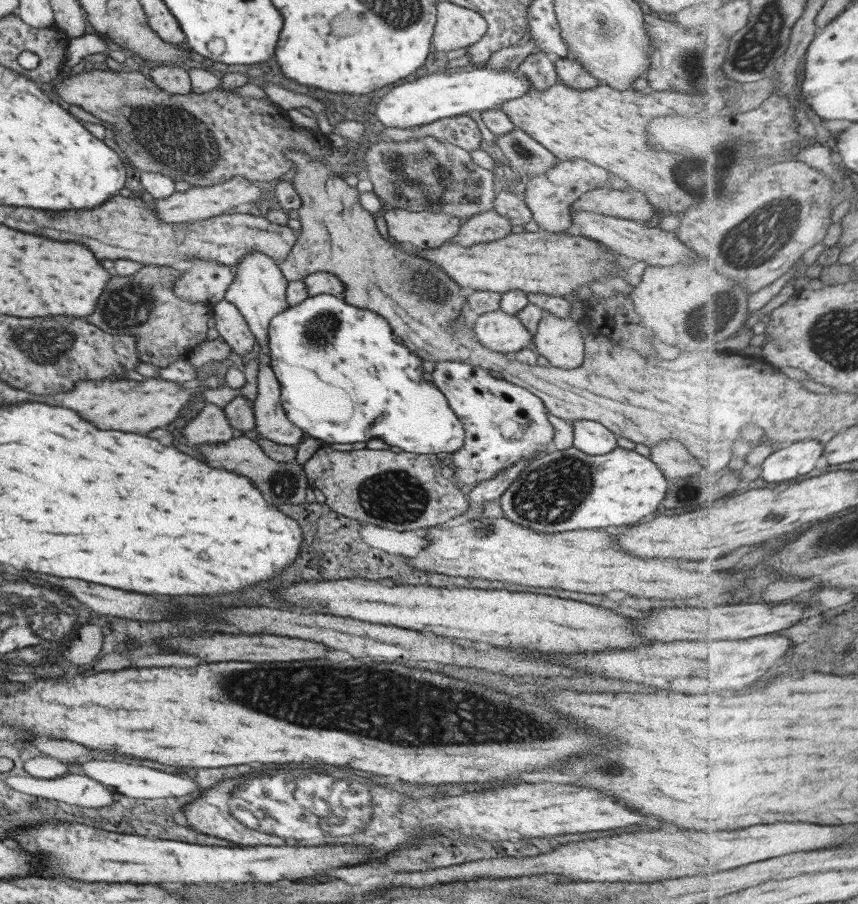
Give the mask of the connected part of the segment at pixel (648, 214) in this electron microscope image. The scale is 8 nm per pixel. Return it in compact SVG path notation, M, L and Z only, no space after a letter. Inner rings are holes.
M602 186L586 191L573 202L572 211L588 211L616 218L632 219L639 222L656 220L656 208L648 202L648 197L634 188L614 189Z

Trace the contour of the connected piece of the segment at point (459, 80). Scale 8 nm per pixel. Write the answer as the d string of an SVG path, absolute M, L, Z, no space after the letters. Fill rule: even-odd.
M469 67L461 70L433 73L408 84L396 86L376 104L374 116L388 128L421 127L441 119L467 115L470 112L486 112L503 105L507 100L524 96L531 81L525 73L517 76L515 71L496 72L486 67Z

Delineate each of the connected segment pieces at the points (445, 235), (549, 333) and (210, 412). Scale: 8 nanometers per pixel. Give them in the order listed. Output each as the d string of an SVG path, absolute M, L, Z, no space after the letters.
M387 207L383 217L392 239L420 251L449 242L463 223L460 218L446 213L412 212L391 207Z
M544 311L539 318L533 336L537 354L545 356L552 367L570 368L582 366L585 360L585 339L580 333L579 323L570 317L560 318Z
M210 403L184 427L182 438L188 444L221 443L234 438L238 433L232 428L225 409Z

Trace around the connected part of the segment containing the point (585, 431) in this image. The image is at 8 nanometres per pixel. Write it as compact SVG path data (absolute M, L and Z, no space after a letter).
M577 420L573 425L573 446L590 456L602 456L617 447L617 436L593 420Z

